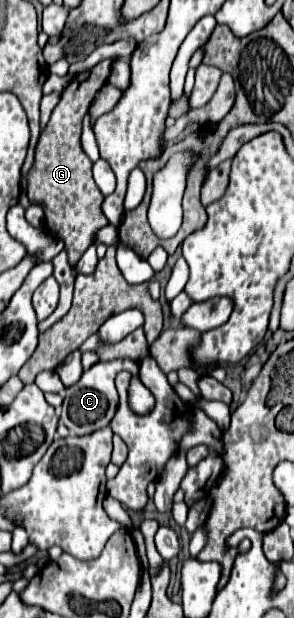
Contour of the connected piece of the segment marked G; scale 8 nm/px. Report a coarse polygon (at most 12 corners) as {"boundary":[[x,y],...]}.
{"boundary":[[115,58],[69,82],[27,174],[71,266],[109,224],[81,120]]}

